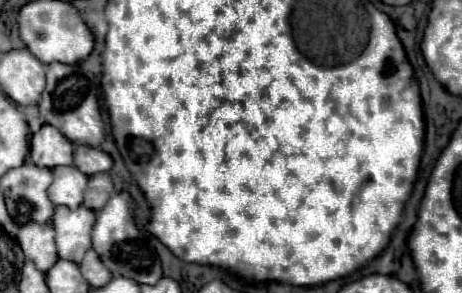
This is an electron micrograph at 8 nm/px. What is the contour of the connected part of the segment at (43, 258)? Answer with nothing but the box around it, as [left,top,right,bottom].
[18,222,58,272]

